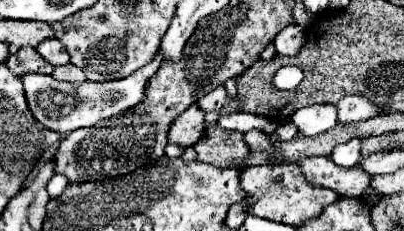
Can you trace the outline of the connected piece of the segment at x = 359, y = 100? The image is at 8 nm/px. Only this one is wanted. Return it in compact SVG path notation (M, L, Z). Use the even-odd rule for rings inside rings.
M360 95L342 97L338 101L336 109L338 109L338 125L348 125L354 121L364 121L364 119L380 115L378 107L374 107L368 99L360 97Z

